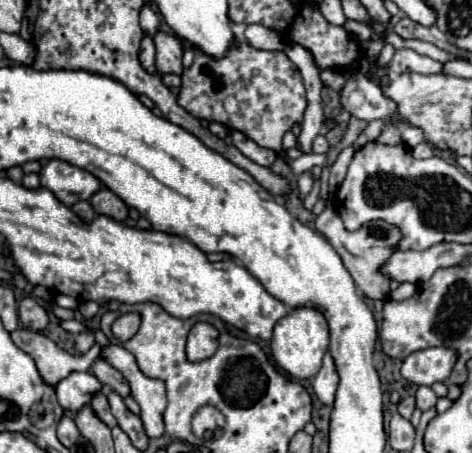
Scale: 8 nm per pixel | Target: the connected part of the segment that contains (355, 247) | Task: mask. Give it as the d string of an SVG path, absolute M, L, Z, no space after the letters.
M326 208L318 218L316 218L316 230L322 232L328 242L336 248L336 252L340 254L346 270L350 272L356 288L360 294L364 294L370 300L386 300L390 294L390 282L392 278L386 276L382 272L382 266L390 260L390 256L398 250L400 240L402 240L402 232L398 226L388 224L384 220L374 220L368 224L362 224L358 230L348 232L342 224L342 218L338 216L338 212L334 208Z

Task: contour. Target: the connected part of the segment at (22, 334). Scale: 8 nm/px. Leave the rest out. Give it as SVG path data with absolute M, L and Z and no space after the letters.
M22 328L18 332L12 332L14 344L30 354L36 362L36 368L42 376L42 380L50 386L56 386L60 380L64 380L70 372L76 370L90 370L90 364L98 358L102 346L96 342L86 354L72 356L56 346L48 336L30 332L28 328Z

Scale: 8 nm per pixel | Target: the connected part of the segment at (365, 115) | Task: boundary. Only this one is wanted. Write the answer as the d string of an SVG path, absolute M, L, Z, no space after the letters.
M354 74L348 78L340 92L340 102L344 110L366 122L388 118L398 112L398 104L384 94L384 88L370 82L364 74Z

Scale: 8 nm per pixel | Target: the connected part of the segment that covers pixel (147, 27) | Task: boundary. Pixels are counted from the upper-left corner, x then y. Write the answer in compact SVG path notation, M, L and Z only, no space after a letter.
M150 6L142 8L142 12L140 12L140 26L142 26L142 30L148 36L152 36L158 30L158 16L156 16L156 12Z

